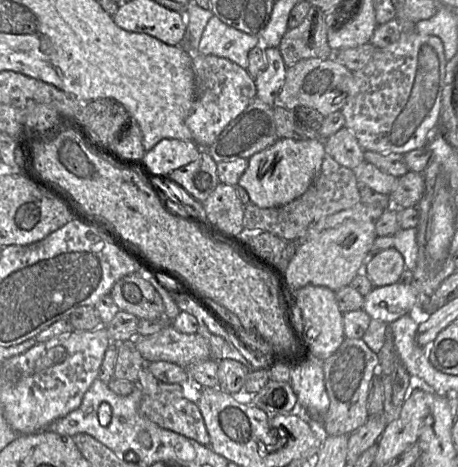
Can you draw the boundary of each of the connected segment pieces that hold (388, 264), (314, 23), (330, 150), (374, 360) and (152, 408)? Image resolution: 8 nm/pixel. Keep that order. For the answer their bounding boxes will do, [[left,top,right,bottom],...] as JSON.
[[363,247,405,287],[279,6,333,68],[324,126,365,170],[322,338,378,435],[139,390,210,447]]

